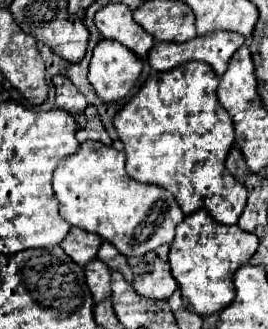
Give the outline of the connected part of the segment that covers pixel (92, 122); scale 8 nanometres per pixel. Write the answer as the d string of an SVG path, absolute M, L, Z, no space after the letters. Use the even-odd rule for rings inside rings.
M90 105L90 107L86 107L84 113L86 113L86 119L88 119L88 125L86 125L84 129L78 131L78 139L80 139L80 143L86 141L86 139L94 139L94 141L100 141L100 143L104 143L104 145L112 145L110 135L106 133L104 125L100 123L100 117L98 117L96 107Z

